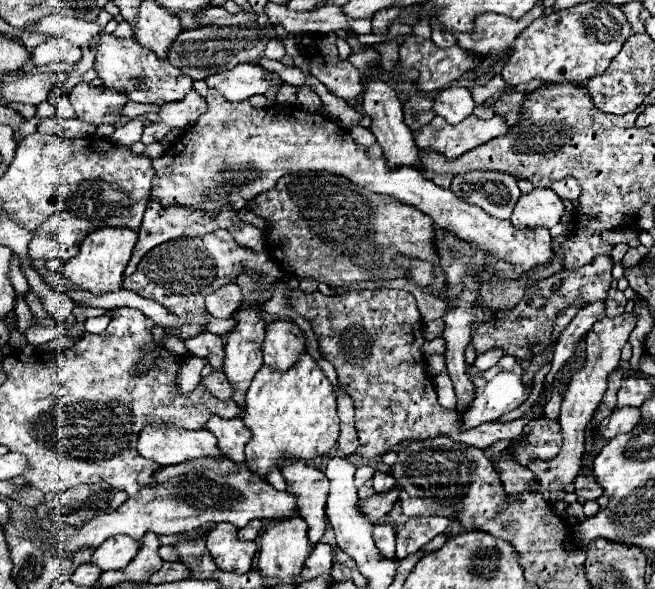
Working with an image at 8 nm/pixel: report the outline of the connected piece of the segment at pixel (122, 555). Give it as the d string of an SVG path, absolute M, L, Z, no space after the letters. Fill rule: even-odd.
M113 536L105 540L93 554L93 564L105 570L123 570L139 552L141 542L129 536Z

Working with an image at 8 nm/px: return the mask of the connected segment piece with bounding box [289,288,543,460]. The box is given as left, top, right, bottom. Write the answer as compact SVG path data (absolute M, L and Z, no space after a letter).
M291 290L291 306L307 318L319 338L319 350L335 366L339 382L355 402L355 428L359 436L357 454L363 460L381 458L395 444L405 440L425 440L451 436L468 446L485 448L497 440L515 440L533 418L539 418L543 406L513 422L489 422L475 430L461 431L455 410L439 406L433 380L427 374L425 358L419 352L423 344L423 318L411 292L405 290L349 290L345 294L325 296L321 292L305 294Z

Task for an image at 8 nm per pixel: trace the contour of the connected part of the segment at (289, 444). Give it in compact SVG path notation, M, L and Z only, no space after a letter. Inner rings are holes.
M309 352L299 354L297 362L285 372L261 366L247 392L243 422L253 432L253 438L245 448L245 462L259 478L265 478L269 468L281 464L281 460L315 460L317 456L327 454L339 438L333 384Z

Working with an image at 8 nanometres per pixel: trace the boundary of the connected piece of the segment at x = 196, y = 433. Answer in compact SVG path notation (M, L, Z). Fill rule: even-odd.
M145 426L145 430L139 436L137 450L143 458L155 460L161 466L171 466L171 464L181 464L185 460L193 458L223 458L223 454L217 448L217 440L209 430L183 430L183 428L173 428L173 426Z

